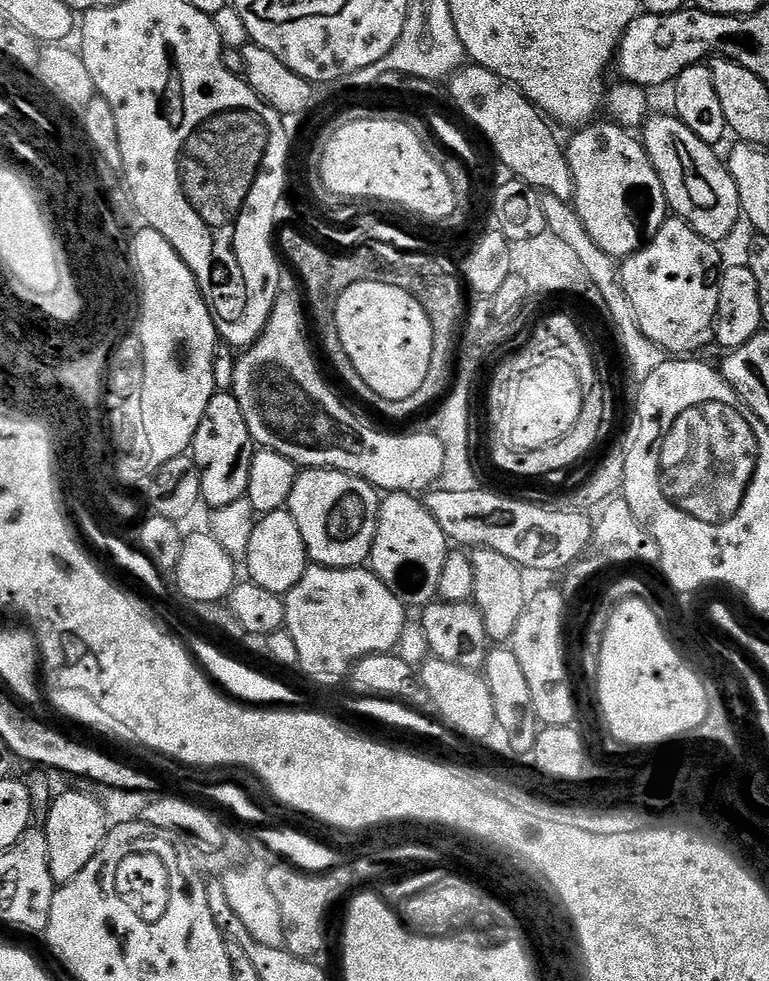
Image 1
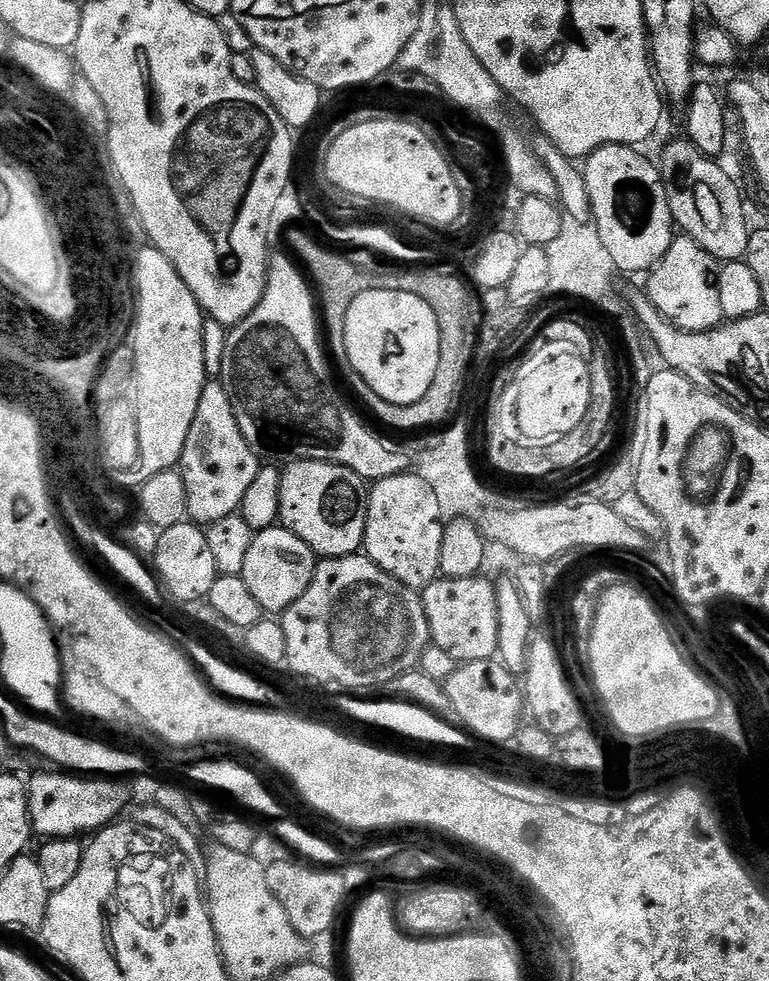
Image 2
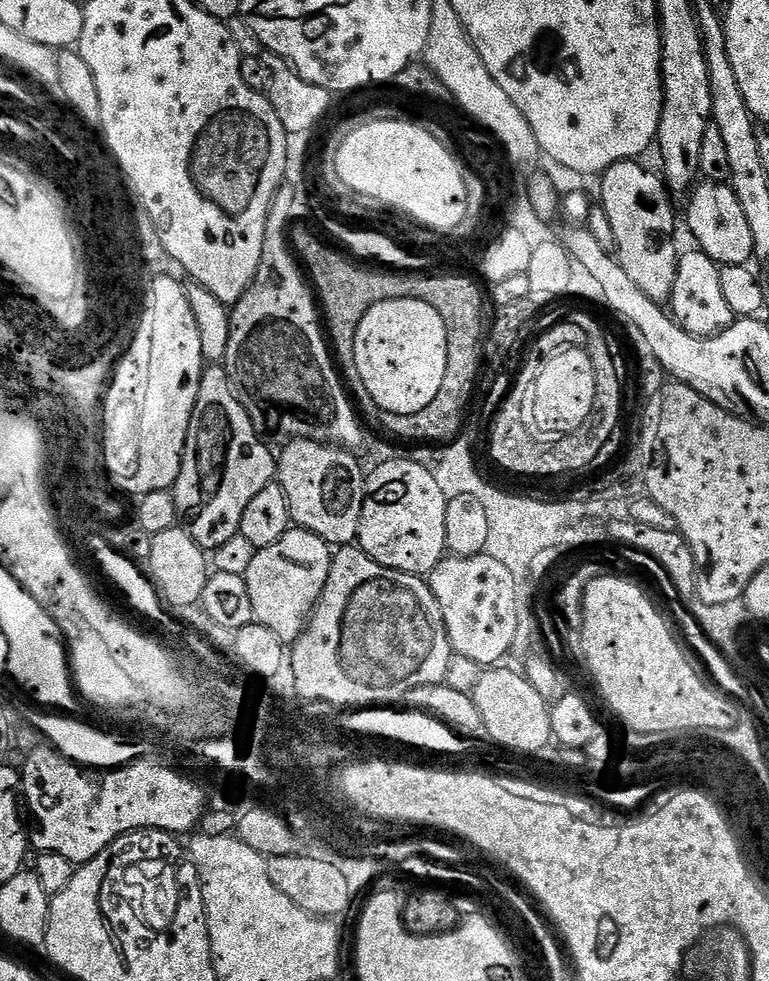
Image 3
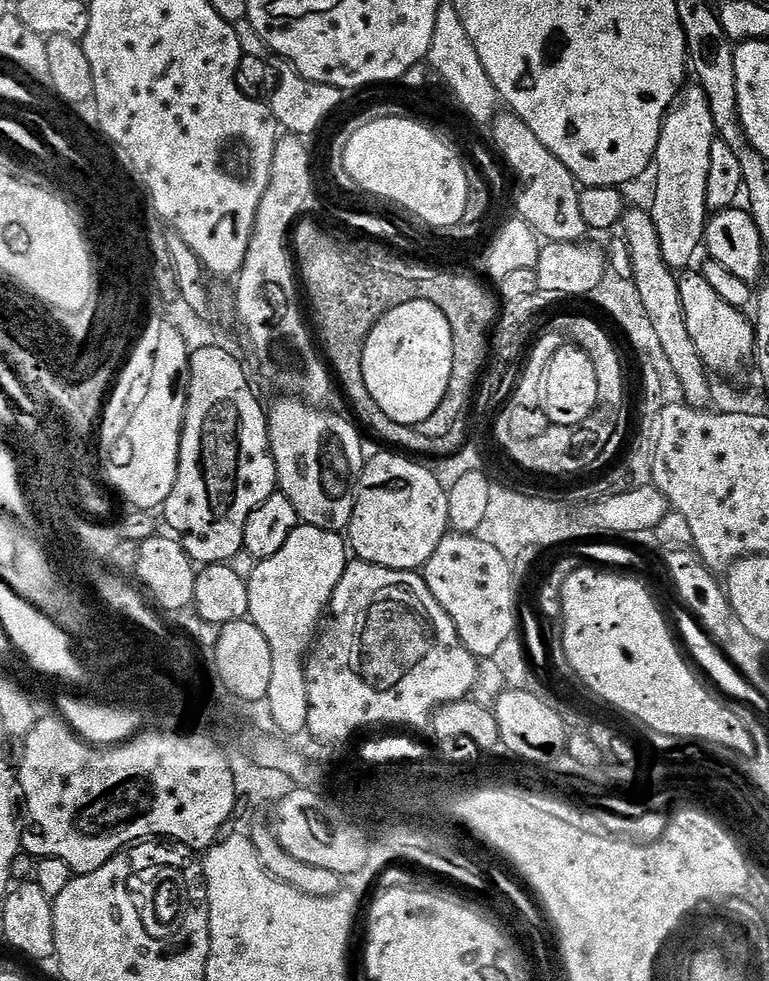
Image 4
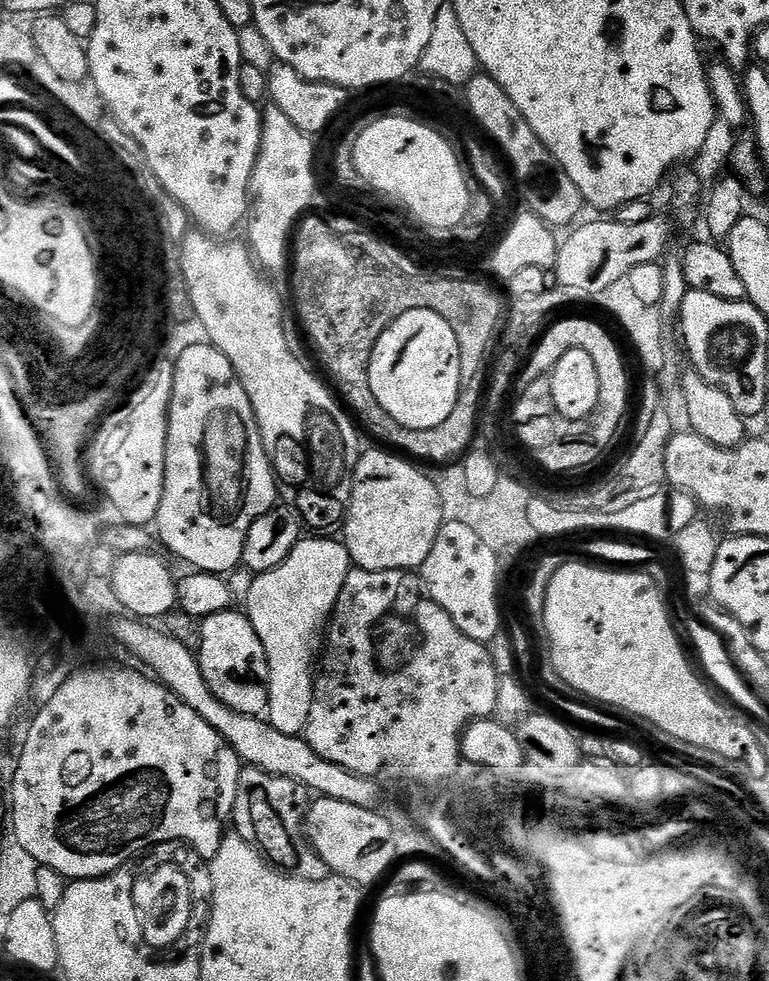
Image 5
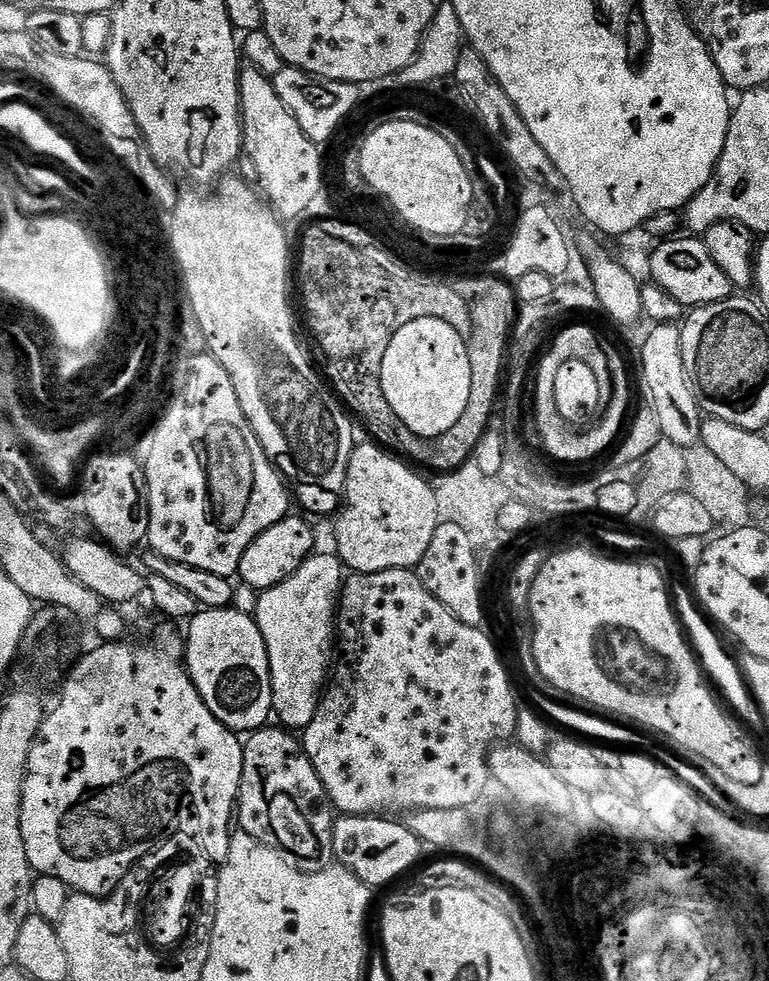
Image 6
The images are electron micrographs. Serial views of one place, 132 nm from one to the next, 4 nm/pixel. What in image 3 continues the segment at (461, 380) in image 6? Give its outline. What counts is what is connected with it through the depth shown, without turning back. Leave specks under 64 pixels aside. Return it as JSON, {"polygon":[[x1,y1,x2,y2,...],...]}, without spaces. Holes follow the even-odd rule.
{"polygon":[[402,298,378,302,366,314,358,326,358,334,354,338,354,362,358,366,358,374,362,374,362,382,366,390,370,390,370,398,376,405,390,414,418,414,438,398,438,390,442,390,442,378,448,373,448,331,446,322,434,306,421,300]]}

